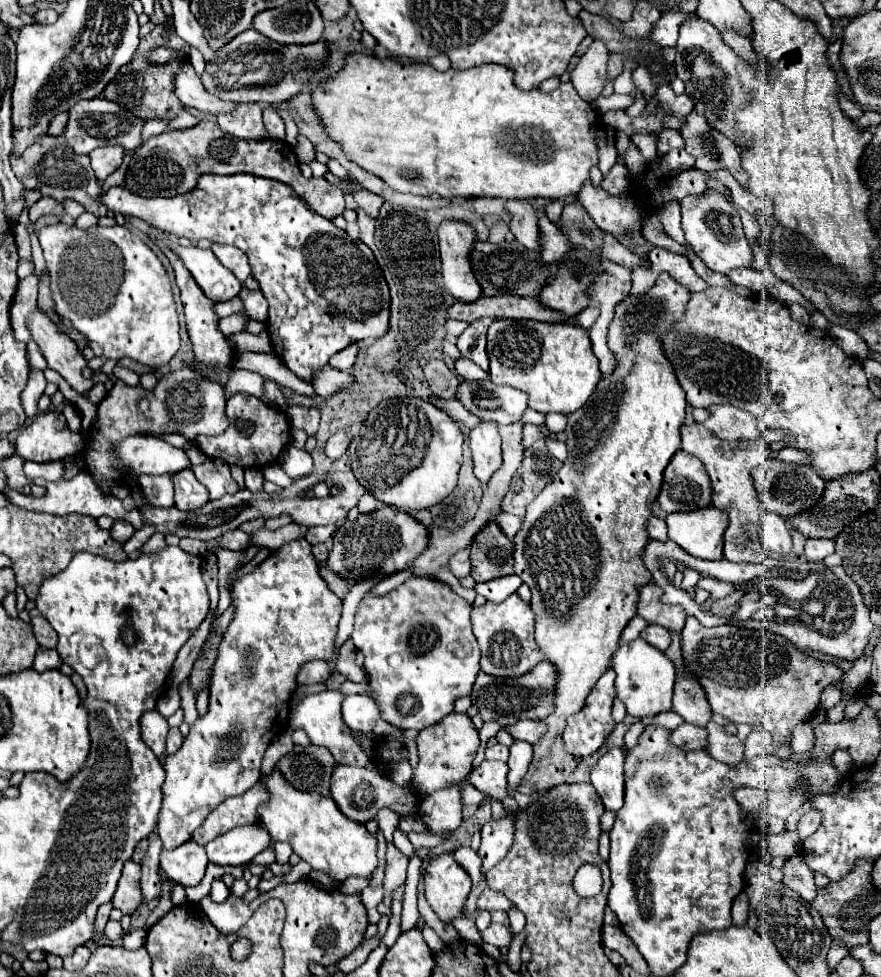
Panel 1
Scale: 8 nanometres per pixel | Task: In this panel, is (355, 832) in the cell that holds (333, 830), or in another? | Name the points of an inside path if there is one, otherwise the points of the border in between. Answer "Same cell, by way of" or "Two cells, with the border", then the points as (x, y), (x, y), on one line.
Same cell, by way of (344, 832)

